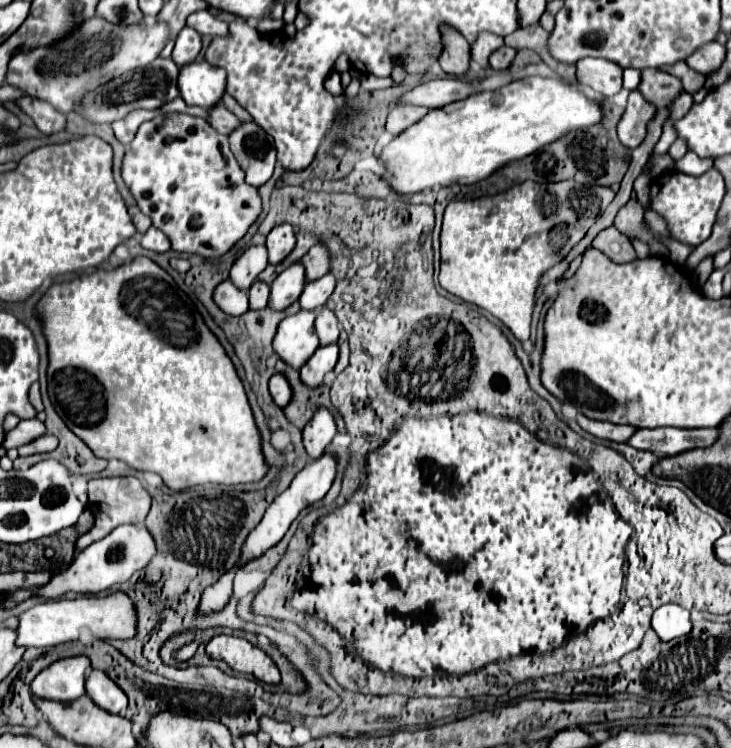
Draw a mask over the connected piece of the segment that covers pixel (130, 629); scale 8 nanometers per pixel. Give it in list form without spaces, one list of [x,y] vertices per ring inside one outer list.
[[[114,592],[108,596],[82,596],[74,600],[48,600],[32,606],[20,616],[18,640],[20,646],[56,646],[74,642],[80,632],[88,630],[98,640],[130,640],[136,636],[136,608],[126,592]]]

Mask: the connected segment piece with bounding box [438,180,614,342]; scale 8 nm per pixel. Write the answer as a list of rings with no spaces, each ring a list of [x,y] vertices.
[[[576,180],[552,184],[520,182],[496,196],[482,196],[476,200],[452,200],[446,206],[440,232],[440,286],[458,298],[488,310],[492,316],[504,322],[520,342],[526,342],[530,338],[530,320],[538,278],[562,260],[562,252],[570,252],[570,248],[584,238],[586,230],[596,222],[596,218],[606,210],[612,200],[612,188],[596,184],[586,186],[578,184]]]

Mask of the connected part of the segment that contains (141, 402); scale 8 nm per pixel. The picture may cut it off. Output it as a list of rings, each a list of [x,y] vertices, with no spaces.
[[[136,256],[132,262],[126,262],[114,270],[96,270],[92,274],[76,276],[74,280],[52,284],[34,308],[38,320],[42,322],[42,334],[48,342],[48,396],[58,412],[58,416],[66,422],[66,426],[80,438],[92,452],[104,460],[116,458],[126,462],[134,470],[148,470],[162,476],[164,484],[170,490],[184,490],[196,484],[242,484],[260,480],[268,466],[260,448],[260,432],[254,424],[254,416],[244,394],[244,386],[234,370],[234,364],[226,356],[224,348],[216,340],[216,336],[206,328],[202,316],[196,312],[192,300],[176,286],[168,272],[164,272],[156,262],[146,256]]]

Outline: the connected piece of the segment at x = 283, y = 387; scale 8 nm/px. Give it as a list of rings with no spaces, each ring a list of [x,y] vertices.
[[[274,374],[268,382],[268,388],[270,388],[270,396],[274,400],[274,404],[278,406],[286,406],[290,402],[290,384],[288,380],[282,376],[282,374]]]

